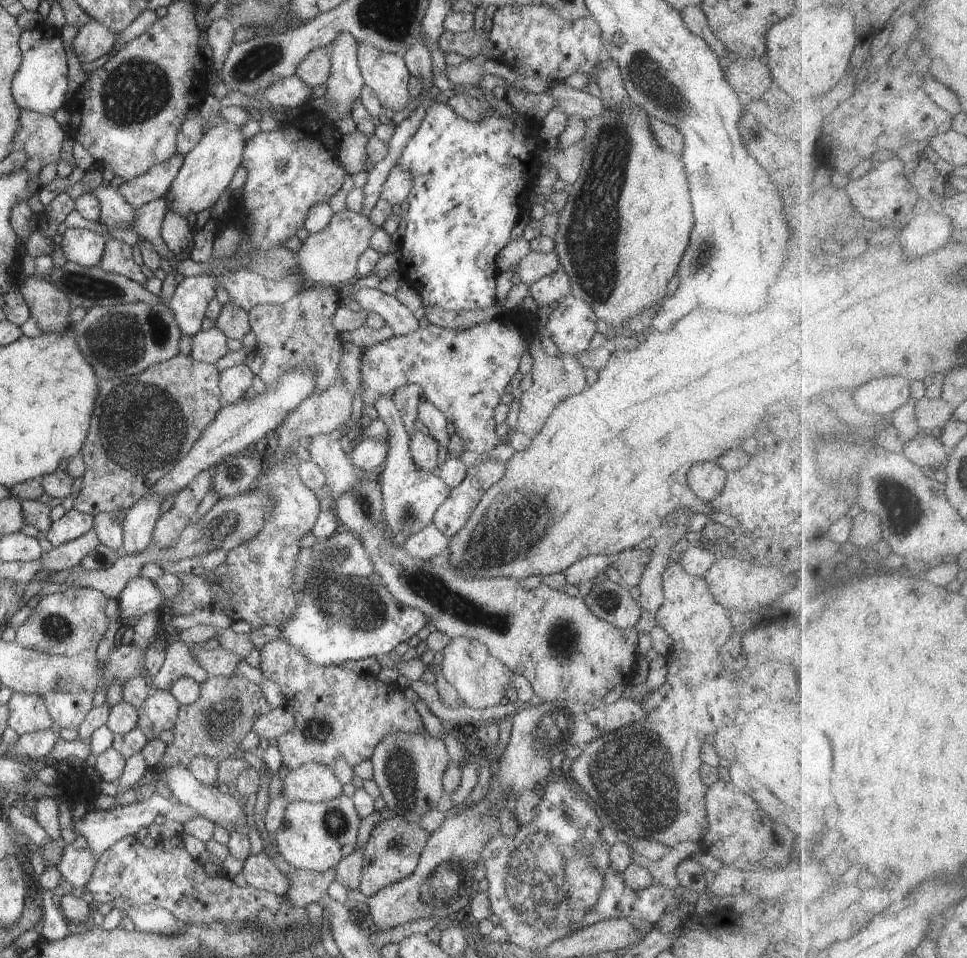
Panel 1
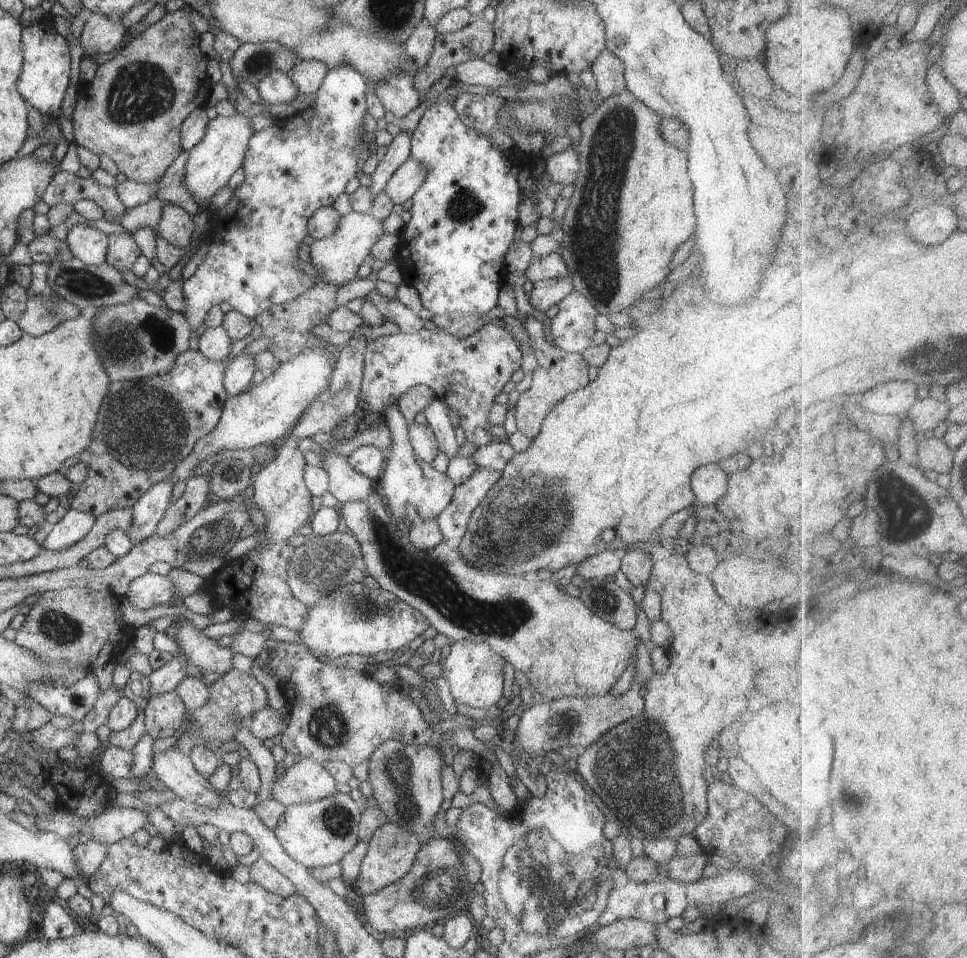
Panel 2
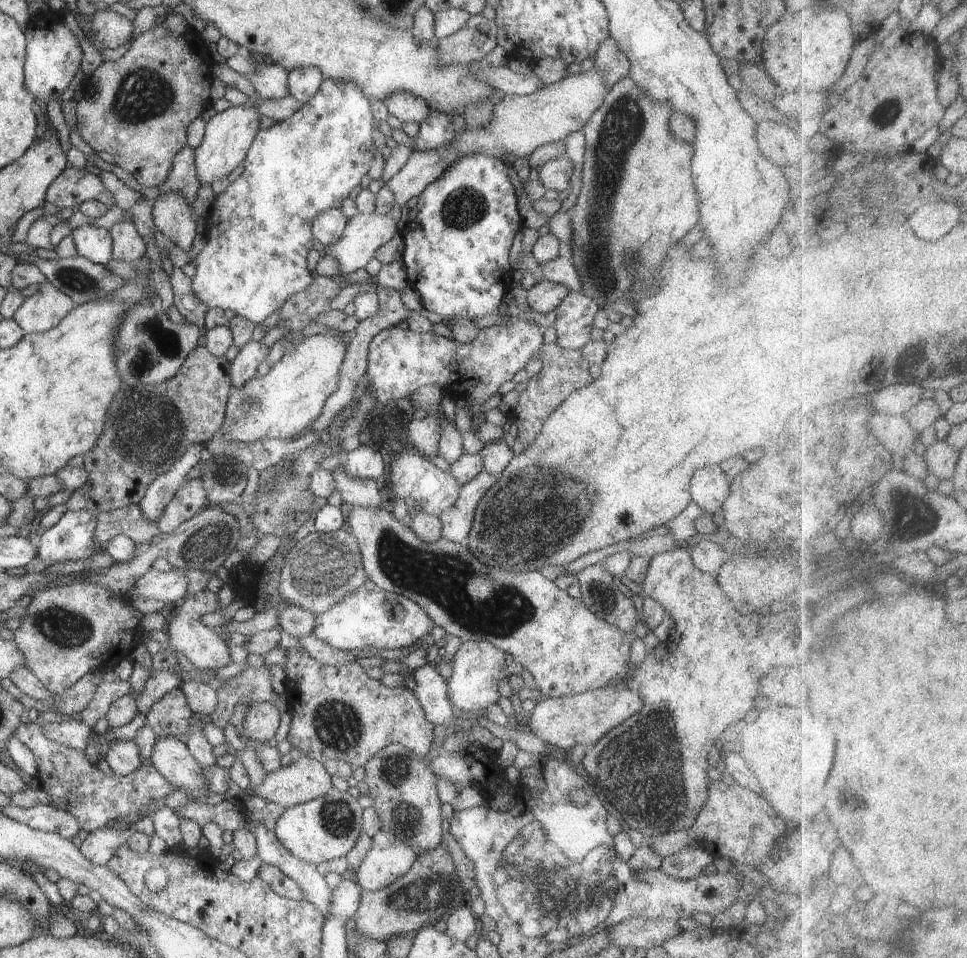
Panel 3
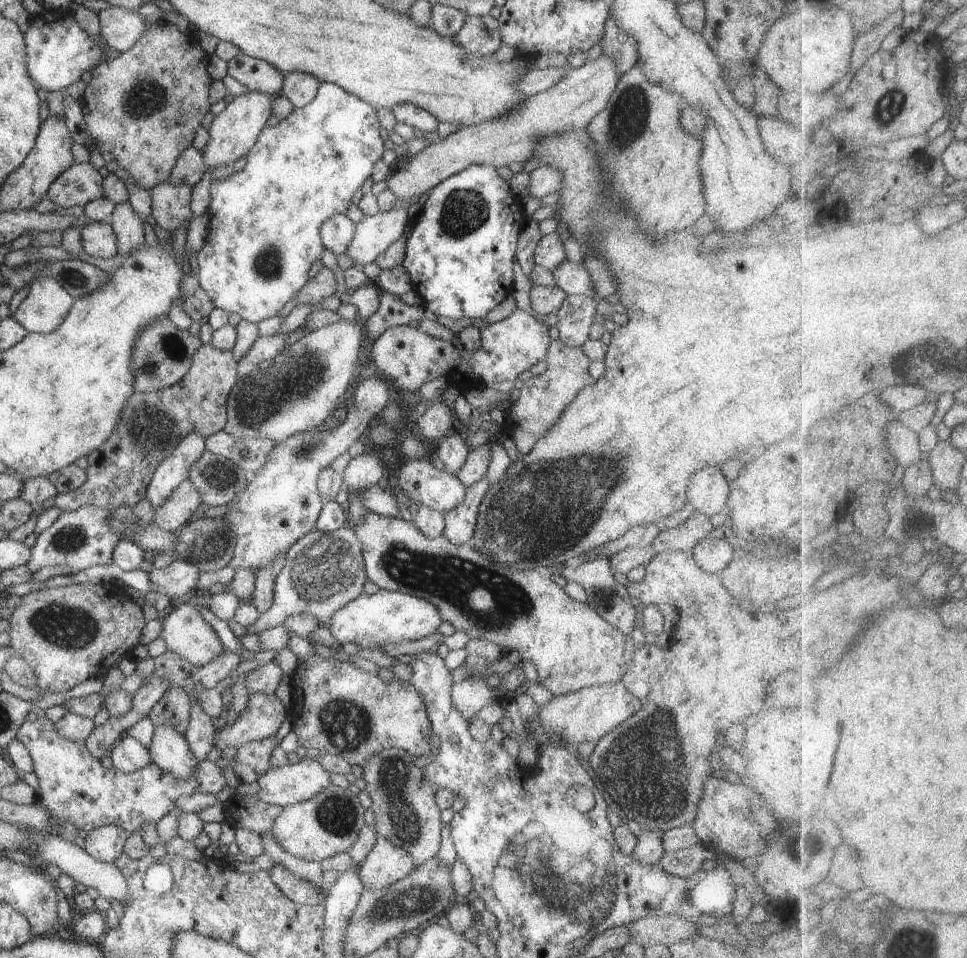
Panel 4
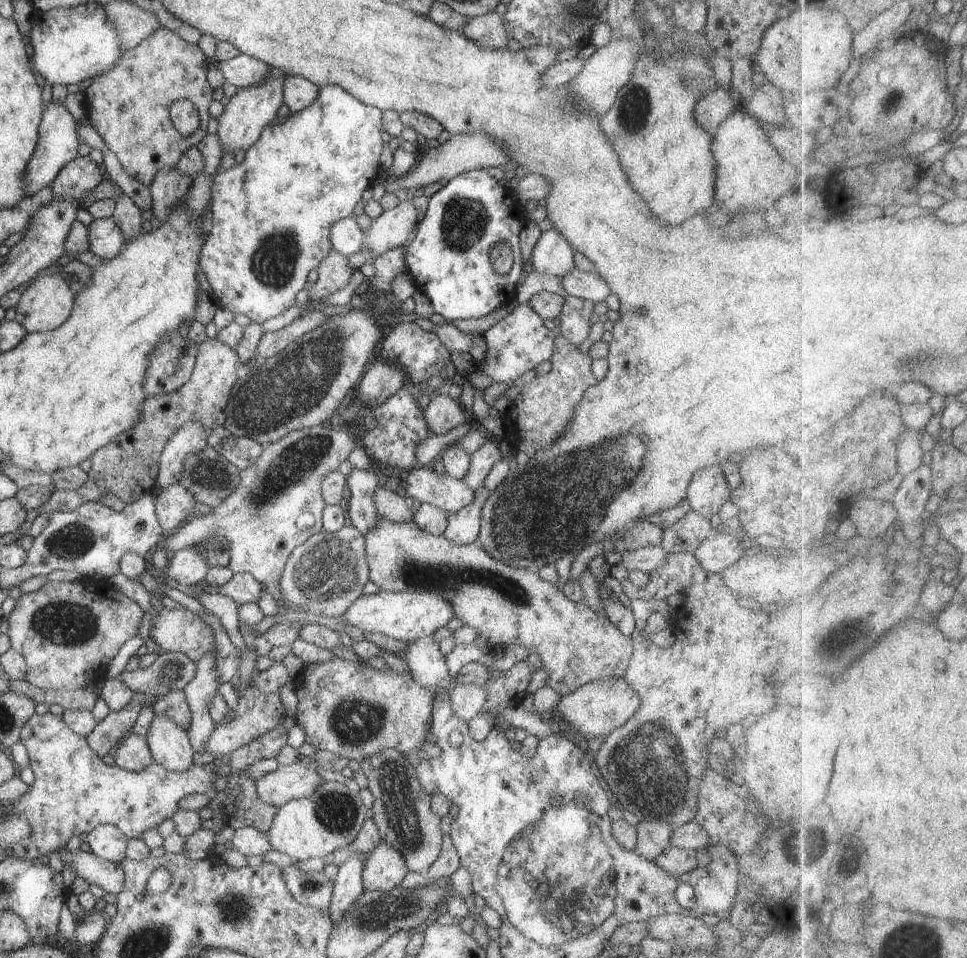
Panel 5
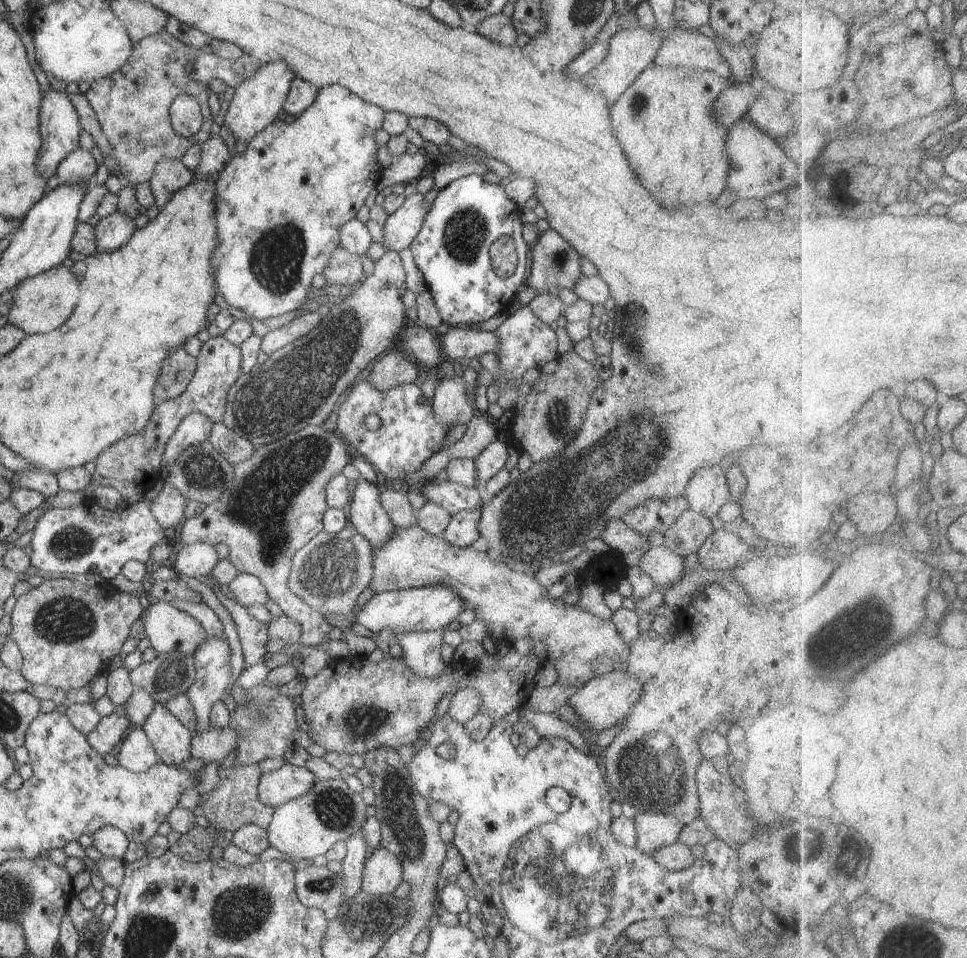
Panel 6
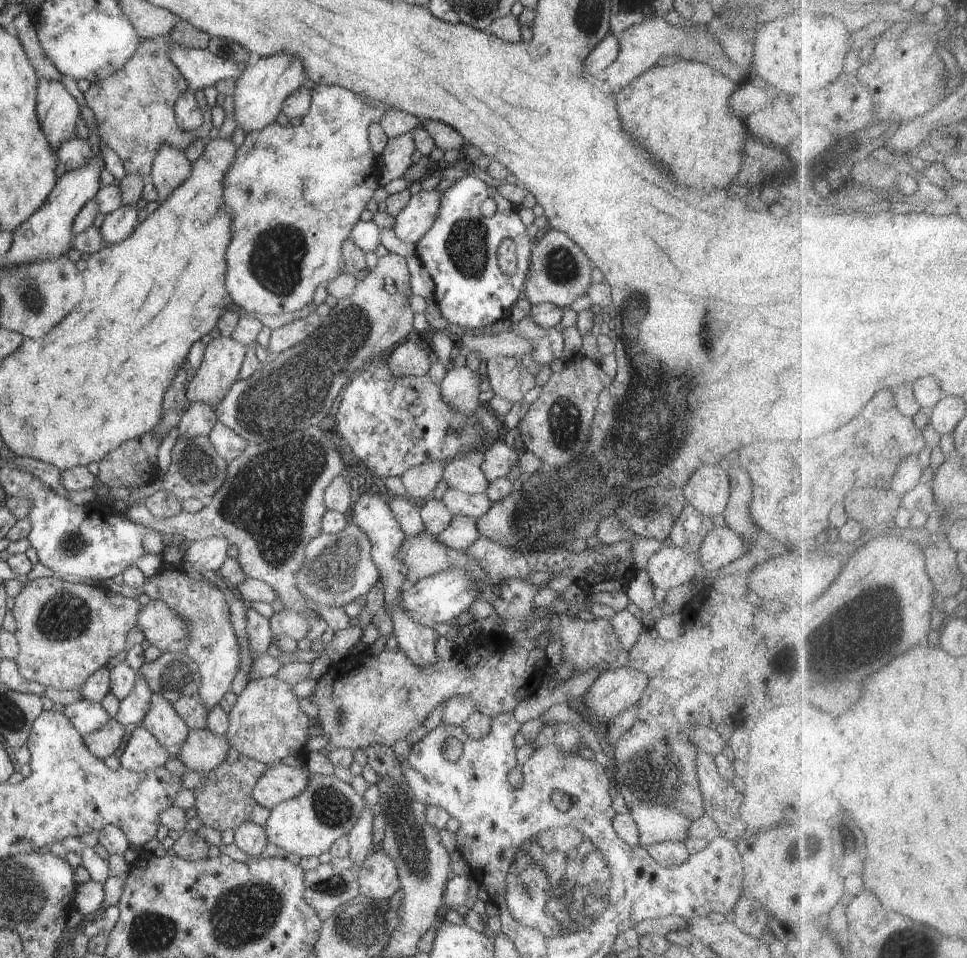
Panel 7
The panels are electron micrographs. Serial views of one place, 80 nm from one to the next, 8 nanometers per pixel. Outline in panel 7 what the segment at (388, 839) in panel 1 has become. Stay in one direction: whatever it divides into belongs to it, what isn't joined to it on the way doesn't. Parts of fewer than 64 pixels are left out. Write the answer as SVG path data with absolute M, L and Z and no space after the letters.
M379 847L363 860L358 872L359 892L372 900L386 900L401 888L395 862Z

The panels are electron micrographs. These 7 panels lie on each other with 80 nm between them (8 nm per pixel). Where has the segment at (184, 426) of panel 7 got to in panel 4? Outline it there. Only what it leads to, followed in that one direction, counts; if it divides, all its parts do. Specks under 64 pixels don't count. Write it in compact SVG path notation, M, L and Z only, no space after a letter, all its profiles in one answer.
M198 433L185 436L175 449L156 467L145 492L152 508L156 510L181 482L189 478L192 465L206 451L205 438Z

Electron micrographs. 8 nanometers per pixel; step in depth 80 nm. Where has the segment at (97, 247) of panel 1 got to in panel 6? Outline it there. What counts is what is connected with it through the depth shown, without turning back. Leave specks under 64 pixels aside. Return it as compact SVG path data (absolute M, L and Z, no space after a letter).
M118 211L101 218L92 228L97 244L96 253L109 253L119 249L130 240L136 230L134 221Z

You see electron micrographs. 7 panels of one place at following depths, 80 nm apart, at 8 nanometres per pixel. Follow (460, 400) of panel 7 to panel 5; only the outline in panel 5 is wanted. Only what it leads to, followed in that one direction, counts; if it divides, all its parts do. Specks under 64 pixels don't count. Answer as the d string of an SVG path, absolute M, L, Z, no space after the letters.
M446 390L429 393L430 403L424 418L428 430L434 435L446 434L454 430L458 424L470 422L471 418L464 411L457 399L447 395Z

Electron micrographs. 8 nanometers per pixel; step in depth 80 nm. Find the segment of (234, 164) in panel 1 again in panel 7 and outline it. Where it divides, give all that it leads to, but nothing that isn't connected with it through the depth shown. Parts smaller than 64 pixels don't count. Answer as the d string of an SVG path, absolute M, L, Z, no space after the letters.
M278 52L278 54L266 56L266 58L251 61L246 65L242 76L235 81L236 90L233 97L236 126L240 126L248 133L260 131L276 122L283 102L304 84L305 79L306 68L298 58L294 58L294 54Z

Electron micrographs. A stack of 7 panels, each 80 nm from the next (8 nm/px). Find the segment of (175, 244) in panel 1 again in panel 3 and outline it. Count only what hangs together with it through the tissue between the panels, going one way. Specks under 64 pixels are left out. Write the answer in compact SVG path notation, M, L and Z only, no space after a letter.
M166 193L154 200L151 206L155 230L188 250L196 234L196 216L182 195Z

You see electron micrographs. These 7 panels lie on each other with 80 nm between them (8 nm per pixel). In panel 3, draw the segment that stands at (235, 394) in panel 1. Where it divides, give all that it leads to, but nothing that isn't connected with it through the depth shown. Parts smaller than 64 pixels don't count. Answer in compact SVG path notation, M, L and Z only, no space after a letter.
M250 341L240 347L239 353L229 366L232 390L241 389L256 376L257 369L269 350L258 341Z

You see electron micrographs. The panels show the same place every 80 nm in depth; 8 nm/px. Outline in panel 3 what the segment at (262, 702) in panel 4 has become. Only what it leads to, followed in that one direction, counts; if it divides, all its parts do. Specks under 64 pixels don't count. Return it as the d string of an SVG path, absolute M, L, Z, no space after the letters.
M274 701L252 705L243 726L242 734L252 740L267 744L270 738L274 738L280 726L280 712Z

